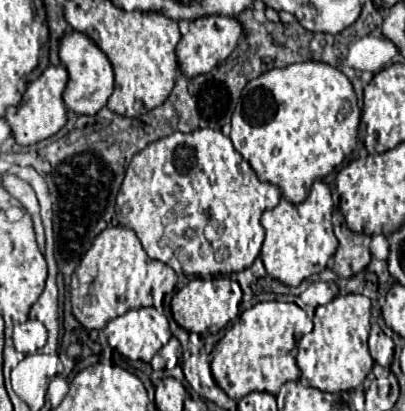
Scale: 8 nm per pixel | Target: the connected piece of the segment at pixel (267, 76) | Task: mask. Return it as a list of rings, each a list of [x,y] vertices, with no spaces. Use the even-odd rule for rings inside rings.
[[[321,61],[293,63],[283,69],[271,69],[245,85],[241,101],[233,113],[231,141],[249,161],[259,181],[277,185],[287,201],[301,203],[307,199],[313,181],[327,177],[355,149],[359,119],[361,111],[357,107],[353,85],[341,71]]]

